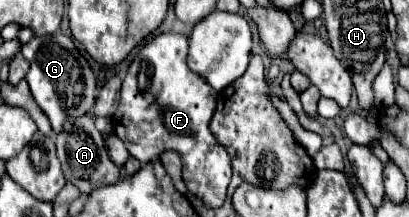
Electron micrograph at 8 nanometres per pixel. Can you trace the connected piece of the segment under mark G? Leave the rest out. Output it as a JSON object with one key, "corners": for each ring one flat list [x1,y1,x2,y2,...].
{"corners":[[63,32,33,38,29,44,23,44,21,52,31,62,25,80,31,88,37,106,49,118,55,134,61,134,65,130,65,122,71,118,93,116,93,106,99,92,97,78,71,38,67,38]]}

